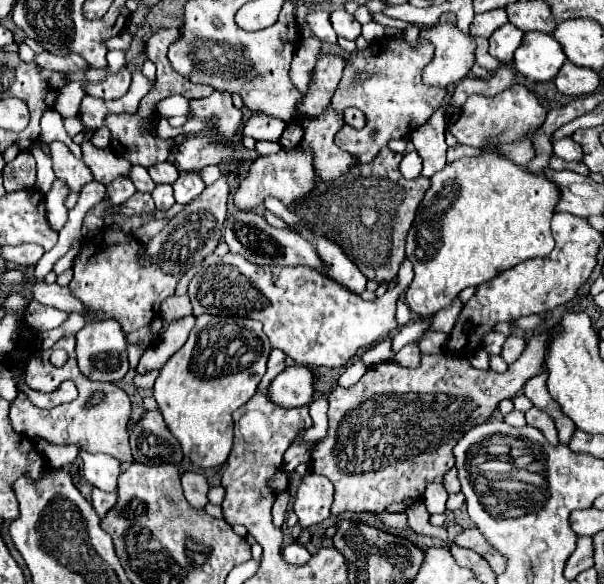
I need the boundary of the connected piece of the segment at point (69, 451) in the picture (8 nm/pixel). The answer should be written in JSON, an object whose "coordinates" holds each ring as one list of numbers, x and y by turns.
{"coordinates":[[37,437,37,449,49,461,51,467,65,467,71,461,75,461,75,457,81,451,81,445,57,445,57,443,49,443,47,439]]}

